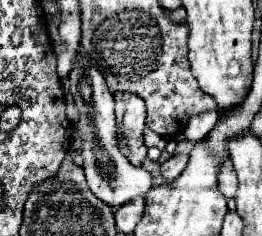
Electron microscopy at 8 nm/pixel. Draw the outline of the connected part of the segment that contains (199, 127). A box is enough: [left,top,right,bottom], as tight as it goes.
[185,112,217,142]

